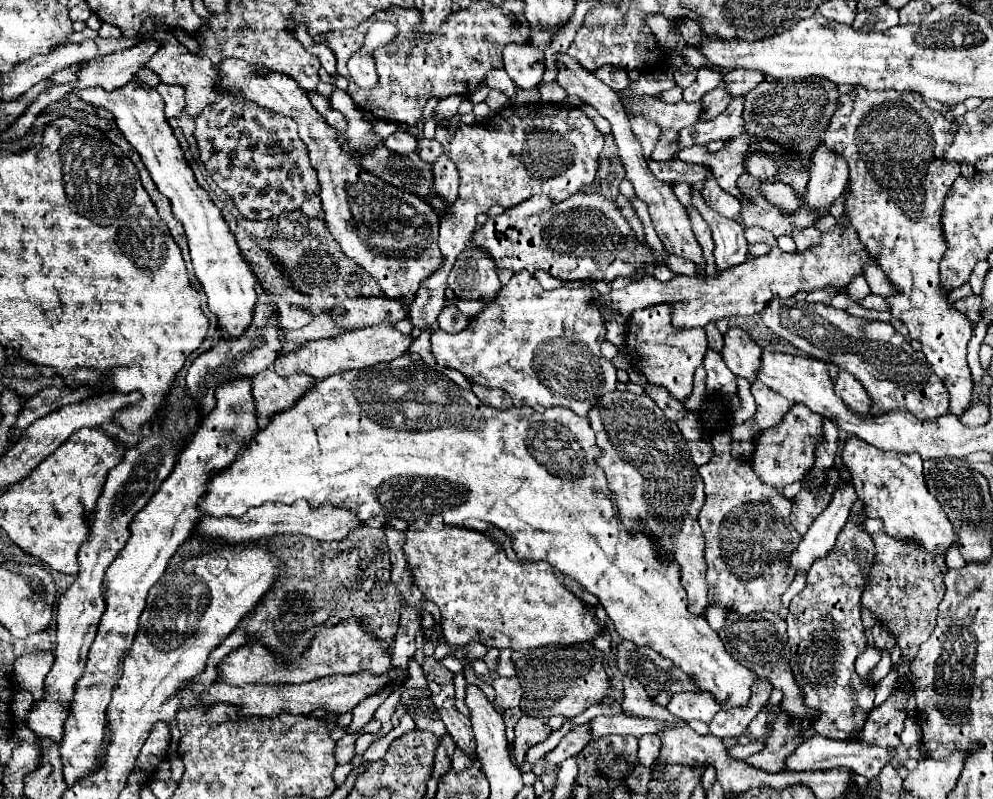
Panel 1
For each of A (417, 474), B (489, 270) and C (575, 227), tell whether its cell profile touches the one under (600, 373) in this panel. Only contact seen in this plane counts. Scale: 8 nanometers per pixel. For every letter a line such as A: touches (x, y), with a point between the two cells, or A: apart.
A: touches (551, 408)
B: touches (495, 298)
C: touches (526, 270)

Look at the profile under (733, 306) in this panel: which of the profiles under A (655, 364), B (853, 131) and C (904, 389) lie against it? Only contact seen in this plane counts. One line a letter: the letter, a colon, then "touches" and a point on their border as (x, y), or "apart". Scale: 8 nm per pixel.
A: touches (671, 316)
B: touches (858, 237)
C: touches (775, 298)

